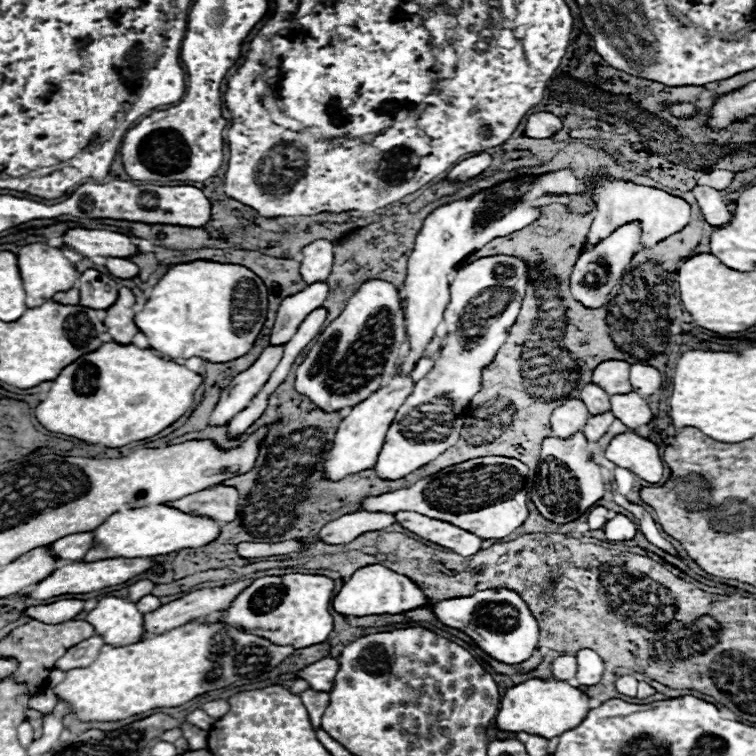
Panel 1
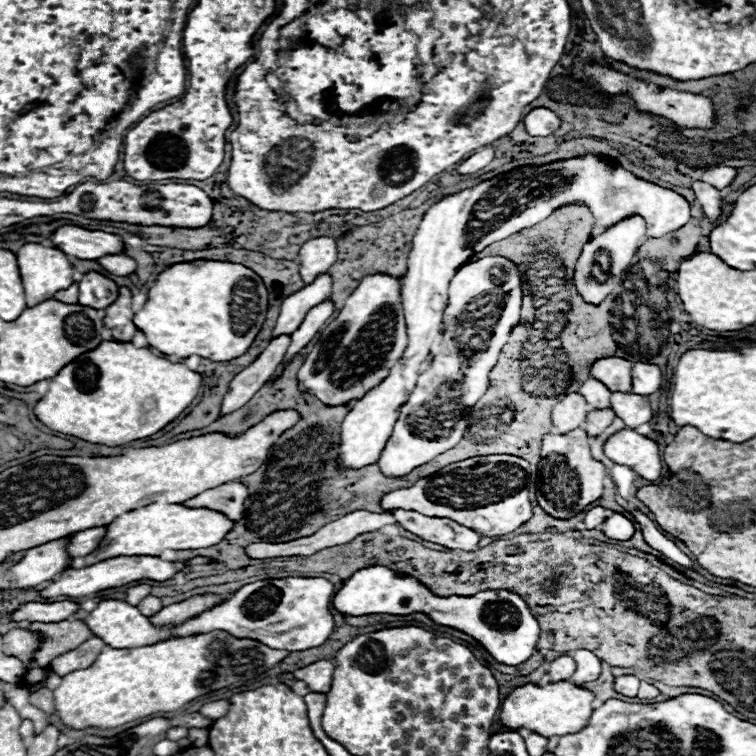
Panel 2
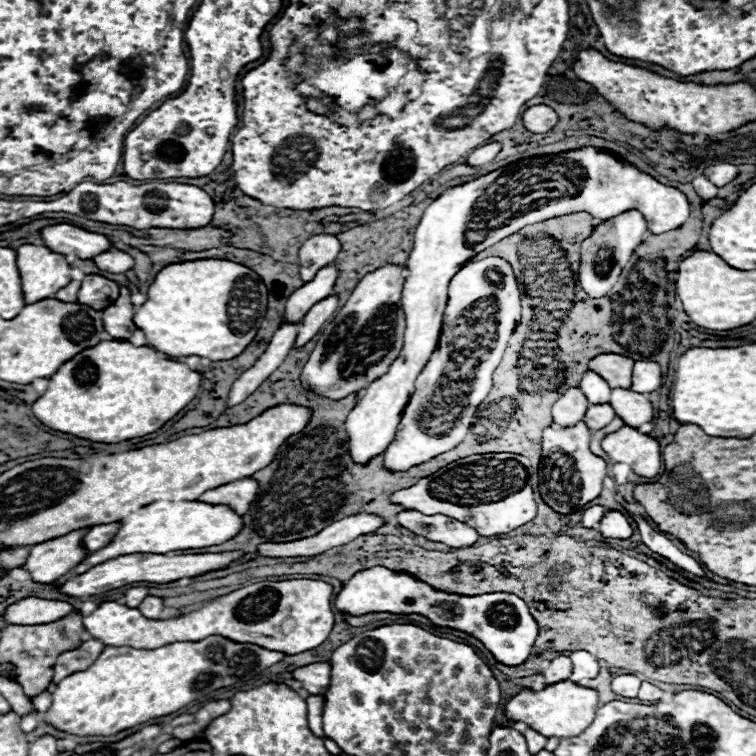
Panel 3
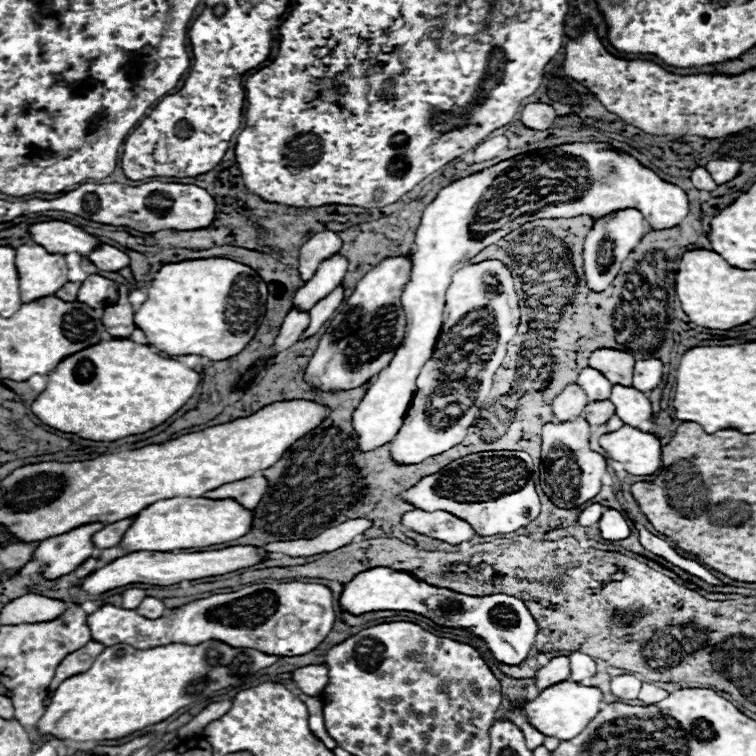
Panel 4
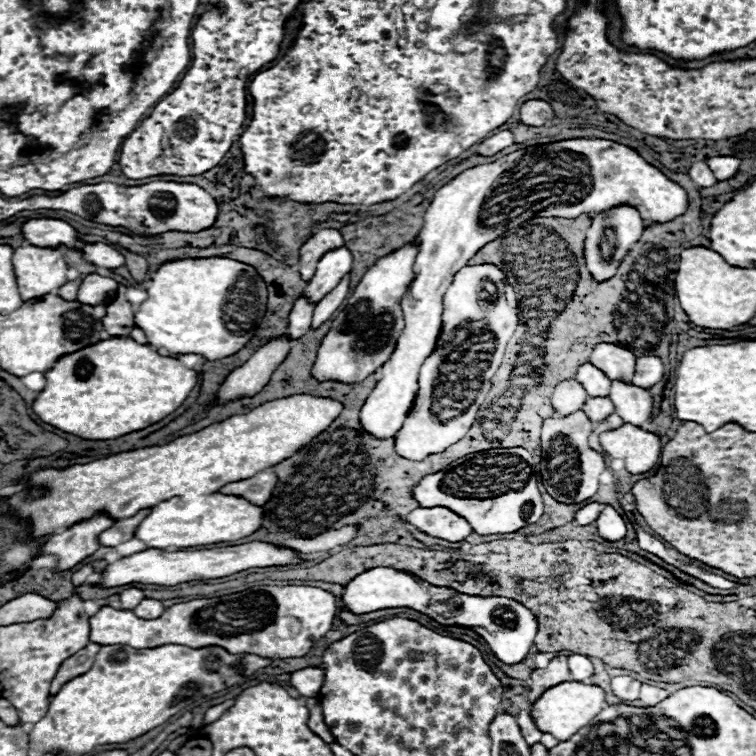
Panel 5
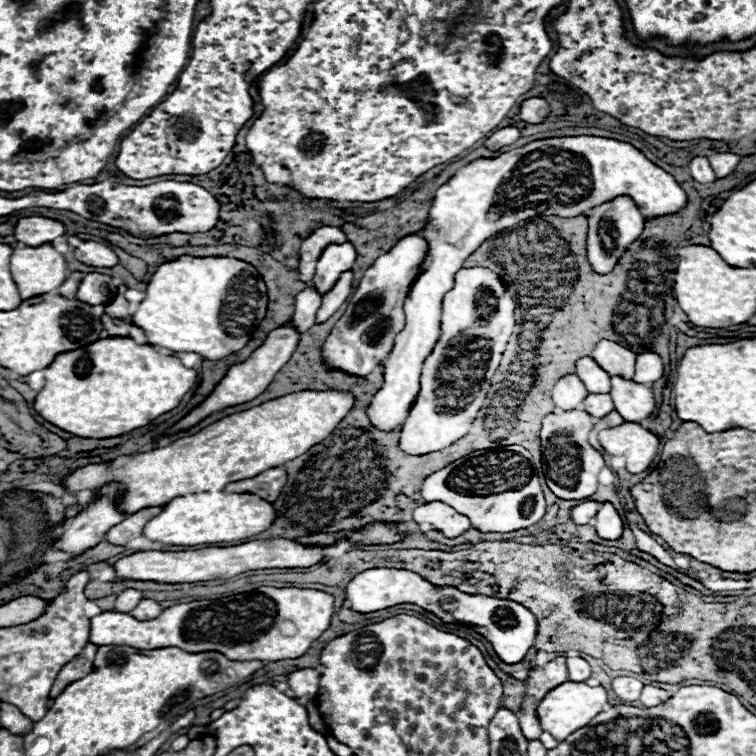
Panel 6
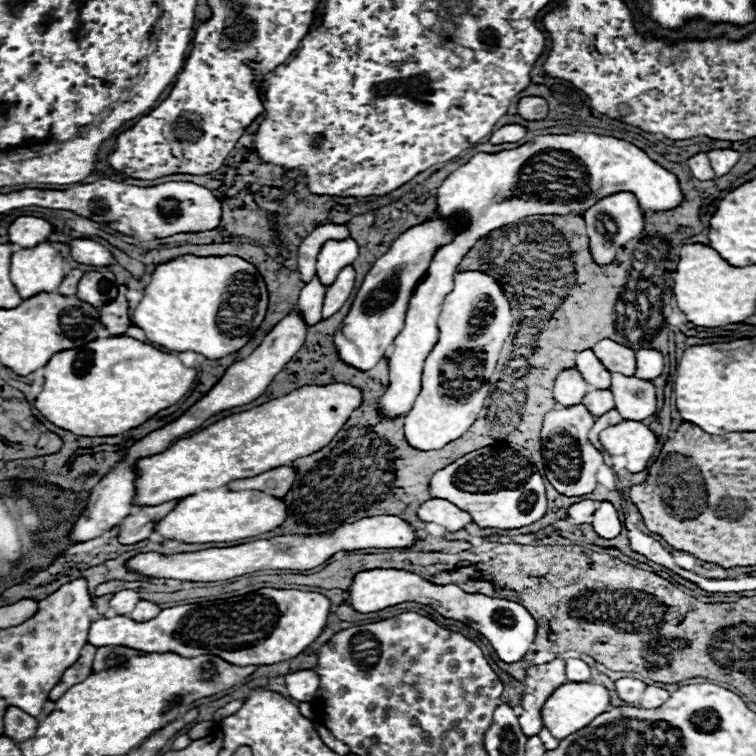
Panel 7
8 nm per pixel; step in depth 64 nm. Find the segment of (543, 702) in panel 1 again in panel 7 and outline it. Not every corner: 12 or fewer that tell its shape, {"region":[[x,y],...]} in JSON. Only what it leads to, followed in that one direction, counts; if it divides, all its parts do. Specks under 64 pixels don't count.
{"region":[[566,682],[542,706],[556,740],[608,712],[602,684]]}

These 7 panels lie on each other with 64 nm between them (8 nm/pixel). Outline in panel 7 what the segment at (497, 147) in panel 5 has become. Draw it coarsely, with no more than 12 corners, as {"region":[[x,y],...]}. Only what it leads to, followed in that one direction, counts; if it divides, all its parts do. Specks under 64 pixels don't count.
{"region":[[508,124],[492,132],[490,144],[518,142],[526,128]]}

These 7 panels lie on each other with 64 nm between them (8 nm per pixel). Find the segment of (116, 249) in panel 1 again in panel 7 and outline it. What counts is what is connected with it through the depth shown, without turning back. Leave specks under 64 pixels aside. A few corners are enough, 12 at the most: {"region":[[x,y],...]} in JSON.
{"region":[[20,216],[8,228],[10,242],[22,248],[44,242],[52,224]]}

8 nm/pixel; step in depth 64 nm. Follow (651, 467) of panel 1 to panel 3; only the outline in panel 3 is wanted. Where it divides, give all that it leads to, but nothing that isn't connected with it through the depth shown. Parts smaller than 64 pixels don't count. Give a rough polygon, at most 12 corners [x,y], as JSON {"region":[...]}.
{"region":[[622,426],[602,440],[612,462],[638,476],[662,470],[660,444]]}

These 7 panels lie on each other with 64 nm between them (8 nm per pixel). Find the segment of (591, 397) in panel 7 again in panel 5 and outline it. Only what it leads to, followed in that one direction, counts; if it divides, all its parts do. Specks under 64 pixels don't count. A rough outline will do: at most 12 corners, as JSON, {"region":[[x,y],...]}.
{"region":[[588,398],[582,410],[594,424],[614,412],[614,404],[606,398]]}

